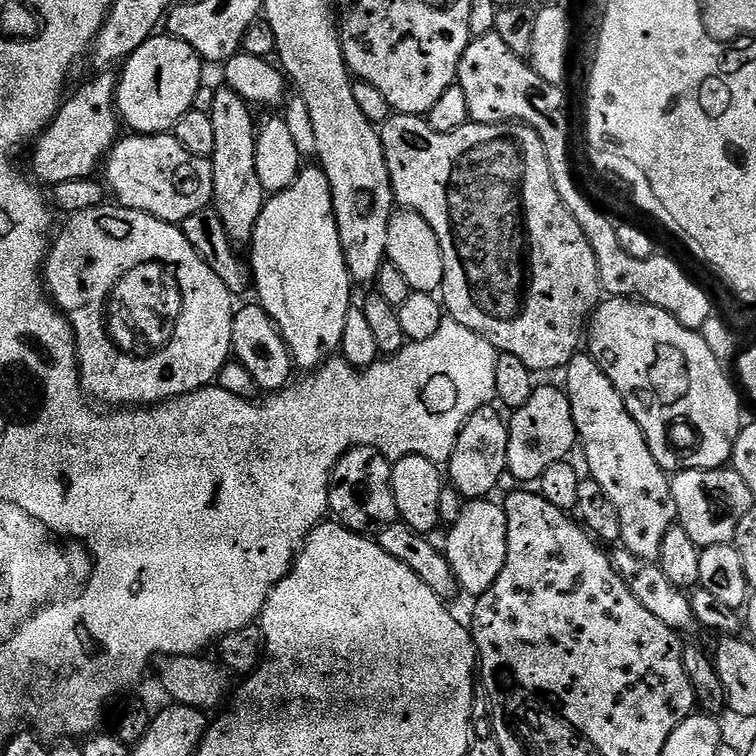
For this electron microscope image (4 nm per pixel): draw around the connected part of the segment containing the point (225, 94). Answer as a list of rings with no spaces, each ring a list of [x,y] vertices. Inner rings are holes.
[[[227,86],[217,87],[212,103],[214,122],[214,154],[210,158],[212,181],[214,182],[214,207],[226,226],[226,234],[237,246],[252,243],[254,226],[264,209],[266,193],[262,182],[258,182],[258,170],[254,167],[257,121],[252,121],[253,109],[239,94]]]

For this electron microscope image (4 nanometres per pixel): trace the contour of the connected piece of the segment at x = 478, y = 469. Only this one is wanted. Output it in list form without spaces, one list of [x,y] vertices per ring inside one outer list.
[[[496,406],[474,410],[458,434],[454,454],[446,465],[446,476],[451,487],[457,488],[465,501],[491,497],[500,479],[508,472],[508,420],[503,414]]]

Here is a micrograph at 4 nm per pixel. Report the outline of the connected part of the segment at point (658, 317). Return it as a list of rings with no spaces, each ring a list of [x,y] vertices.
[[[613,296],[601,299],[600,305],[592,313],[586,329],[586,348],[598,362],[598,366],[602,366],[606,378],[610,378],[610,382],[614,382],[618,394],[622,394],[622,402],[626,402],[626,410],[630,410],[634,422],[638,422],[638,426],[650,446],[650,454],[654,454],[658,466],[665,472],[675,474],[686,470],[710,470],[725,467],[731,461],[734,442],[742,427],[742,419],[740,420],[741,393],[733,381],[733,385],[728,381],[728,376],[724,373],[727,372],[725,365],[720,364],[718,358],[714,358],[714,354],[710,354],[710,346],[706,346],[703,335],[697,329],[682,326],[673,316],[666,314],[666,310],[658,310],[658,306],[650,306],[640,300],[630,300],[623,296]]]

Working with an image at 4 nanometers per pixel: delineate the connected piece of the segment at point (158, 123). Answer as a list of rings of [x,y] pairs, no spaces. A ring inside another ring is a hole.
[[[153,34],[144,44],[134,50],[132,56],[123,61],[124,73],[119,73],[116,85],[116,110],[120,114],[121,121],[128,124],[133,133],[146,136],[168,134],[173,131],[182,118],[196,103],[196,95],[201,88],[204,79],[205,65],[198,53],[186,42],[177,40],[169,34]]]

